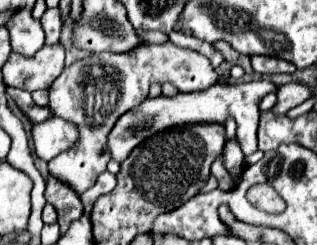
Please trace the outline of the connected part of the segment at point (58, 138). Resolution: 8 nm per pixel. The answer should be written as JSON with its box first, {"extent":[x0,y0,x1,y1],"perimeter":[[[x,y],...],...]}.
{"extent":[32,116,80,162],"perimeter":[[[52,116],[42,124],[36,124],[32,128],[32,136],[34,136],[34,148],[38,158],[46,162],[58,156],[60,152],[70,150],[72,144],[76,144],[76,140],[80,138],[78,126],[58,116]]]}

